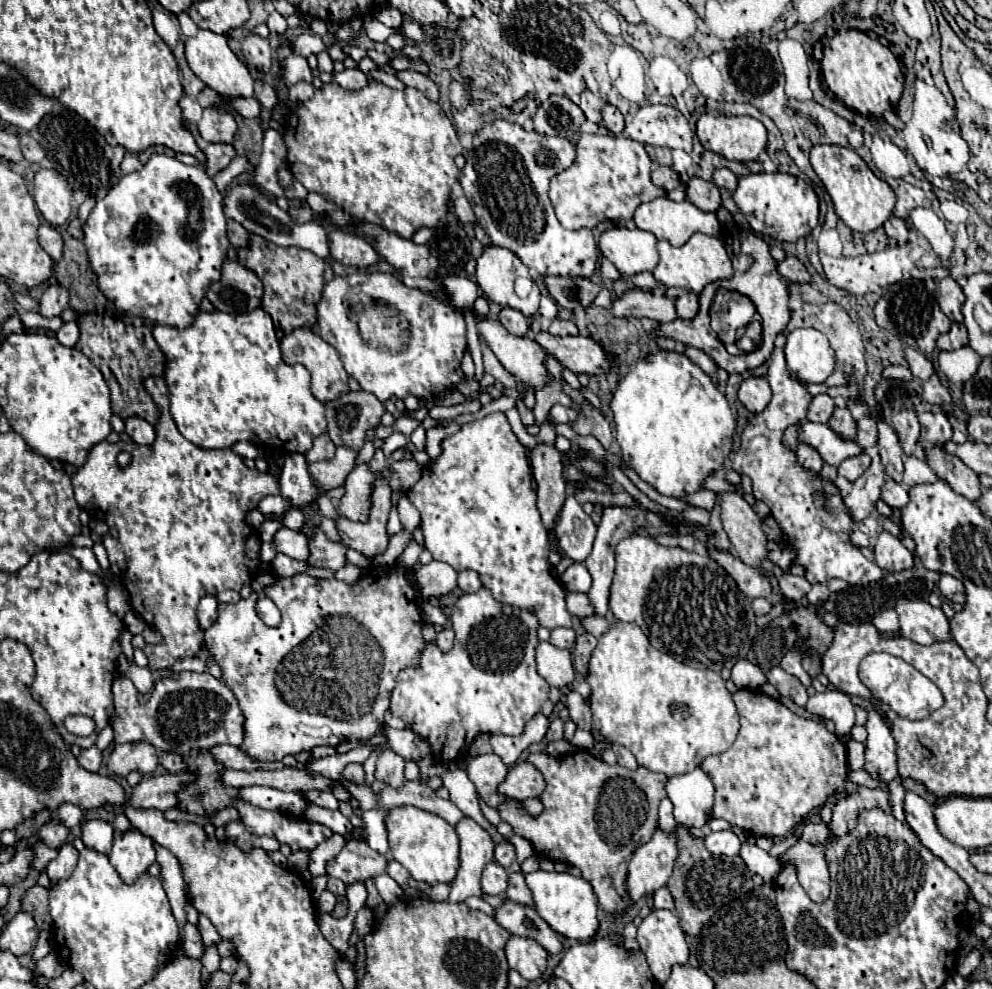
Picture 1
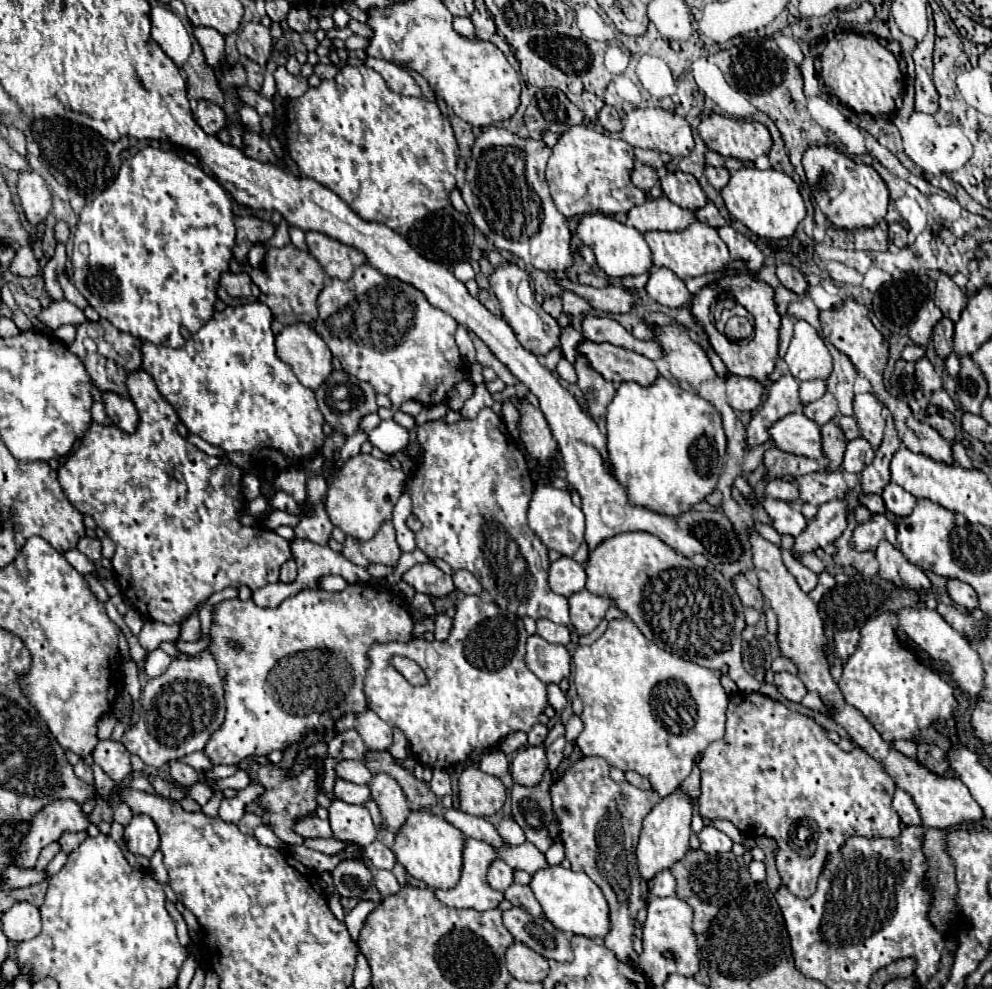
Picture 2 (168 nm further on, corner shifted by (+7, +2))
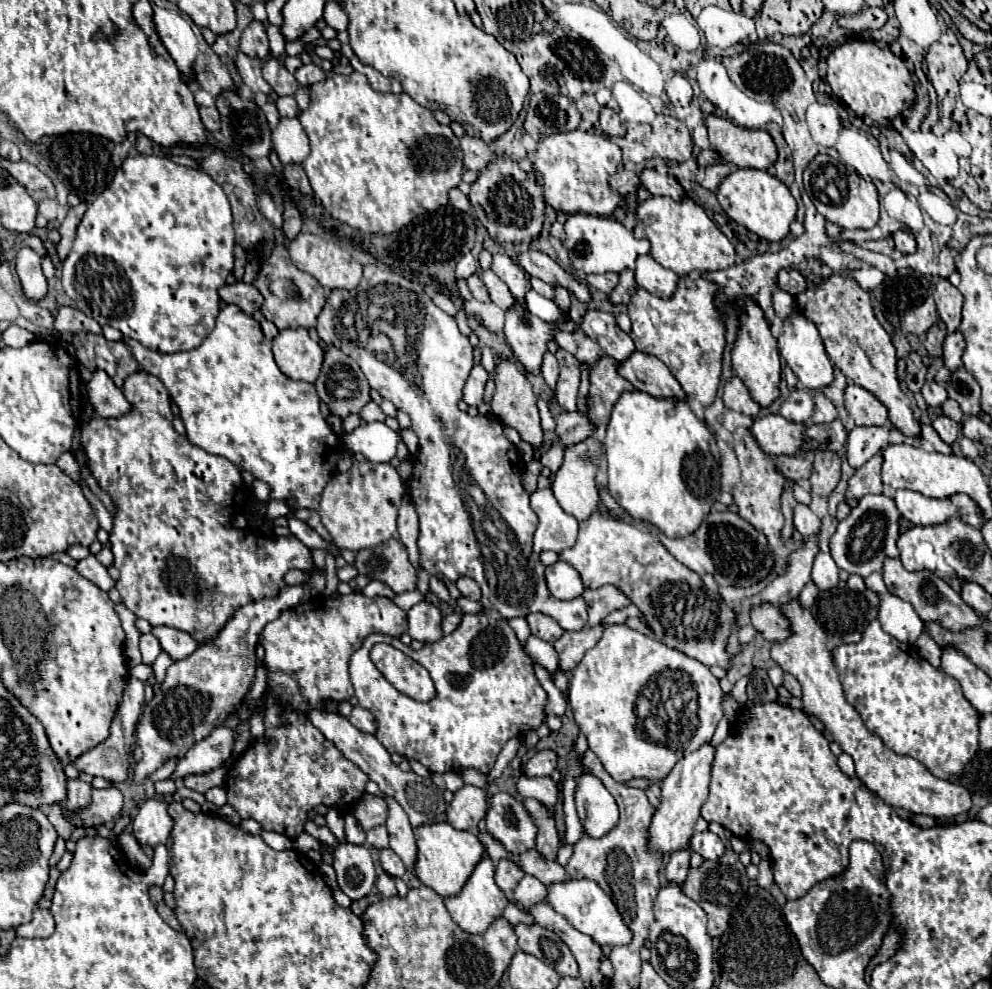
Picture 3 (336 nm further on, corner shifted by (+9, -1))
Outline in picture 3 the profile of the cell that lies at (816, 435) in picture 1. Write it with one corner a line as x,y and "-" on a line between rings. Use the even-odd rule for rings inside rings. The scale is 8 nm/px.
782,415
754,419
750,433
764,453
774,455
798,455
804,443
804,427
786,421

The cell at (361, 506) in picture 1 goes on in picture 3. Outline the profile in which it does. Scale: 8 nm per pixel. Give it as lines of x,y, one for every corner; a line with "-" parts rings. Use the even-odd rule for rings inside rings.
368,459
354,461
346,473
338,473
326,485
320,497
320,519
328,529
332,541
340,549
358,553
360,549
376,547
396,533
396,517
406,493
406,485
400,479
396,467
390,463
372,463

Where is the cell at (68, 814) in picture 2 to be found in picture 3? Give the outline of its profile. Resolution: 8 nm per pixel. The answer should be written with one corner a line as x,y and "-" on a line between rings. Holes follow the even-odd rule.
92,787
92,805
88,805
76,815
70,815
68,811
64,813
76,825
110,825
122,809
122,799
124,797
116,787
108,787
108,789

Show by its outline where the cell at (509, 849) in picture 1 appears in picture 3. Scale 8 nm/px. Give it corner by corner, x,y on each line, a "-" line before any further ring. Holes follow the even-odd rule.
496,793
488,799
486,831
512,855
536,847
536,823
522,801
510,793

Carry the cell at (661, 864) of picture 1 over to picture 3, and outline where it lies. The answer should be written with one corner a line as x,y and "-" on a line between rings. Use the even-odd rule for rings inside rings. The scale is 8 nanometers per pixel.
708,741
698,751
690,753
688,757
678,761
674,769
668,773
668,777
662,781
662,805
656,811
652,825
650,825
650,839
648,847
654,851
672,853
688,847
690,837
694,835
696,819
700,817
700,807
708,797
710,787
710,771
712,771
712,757
714,757
714,745

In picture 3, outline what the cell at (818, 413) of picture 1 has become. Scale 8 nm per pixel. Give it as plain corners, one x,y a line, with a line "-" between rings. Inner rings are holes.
816,391
814,393
814,415
808,419
806,425
814,425
814,423
830,423
838,417
836,413
836,407
834,403
822,393
822,391

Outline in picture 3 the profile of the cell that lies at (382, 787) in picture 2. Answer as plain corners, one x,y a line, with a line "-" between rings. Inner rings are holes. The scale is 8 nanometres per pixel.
386,797
386,803
390,807
390,815
386,821
388,835
390,835
390,849
404,861
406,869
412,871
416,863
416,839
414,839
412,825
404,809
392,797

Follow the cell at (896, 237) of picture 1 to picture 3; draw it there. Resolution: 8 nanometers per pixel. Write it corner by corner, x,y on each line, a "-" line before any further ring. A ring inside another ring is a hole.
896,231
892,237
894,237
898,251
902,251
902,253
914,253
916,251
916,241
914,241
914,235
910,231

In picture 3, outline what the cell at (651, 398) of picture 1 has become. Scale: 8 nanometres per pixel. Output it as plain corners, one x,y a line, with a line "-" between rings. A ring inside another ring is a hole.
642,391
622,393
610,415
604,449
608,461
608,493
632,519
654,525
670,539
692,535
720,495
720,453
716,439
708,425
684,401
656,399

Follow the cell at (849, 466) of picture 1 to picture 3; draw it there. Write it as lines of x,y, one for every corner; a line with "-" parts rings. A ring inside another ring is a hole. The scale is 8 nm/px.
862,425
862,427
854,427
848,433
846,455
848,455
848,463
854,469
858,469
890,443
908,443
908,445
920,447
920,441
922,441
920,437
906,437
894,425
882,425
882,427

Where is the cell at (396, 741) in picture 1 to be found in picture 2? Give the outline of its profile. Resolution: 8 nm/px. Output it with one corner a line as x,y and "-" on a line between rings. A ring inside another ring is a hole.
372,710
358,714
358,734
368,750
388,750
392,744
392,728

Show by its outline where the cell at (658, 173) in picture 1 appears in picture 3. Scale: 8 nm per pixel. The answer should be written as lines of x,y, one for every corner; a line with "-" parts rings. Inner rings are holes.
616,171
612,175
612,191
614,193
620,193
622,197
628,195
628,193
636,193
636,189
640,187
640,179
638,179
638,173
632,173
632,171

